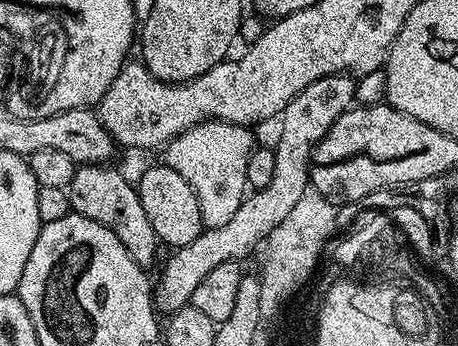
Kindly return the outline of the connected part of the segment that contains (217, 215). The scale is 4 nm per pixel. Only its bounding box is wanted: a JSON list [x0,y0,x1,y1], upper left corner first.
[165,120,257,228]

